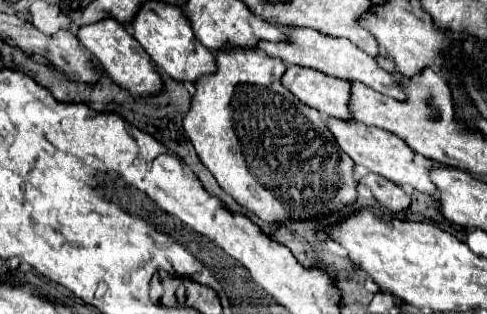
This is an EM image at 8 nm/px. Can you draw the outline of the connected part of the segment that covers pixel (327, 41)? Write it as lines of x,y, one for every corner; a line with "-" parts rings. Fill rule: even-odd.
285,28
287,36
289,36
289,44
261,44
261,50
269,56
281,58
287,66
297,64
297,66
305,66
305,68
313,68
319,70
327,76
335,76
347,82
363,82
367,86
371,86
373,90
391,96
399,102
405,100
405,92
401,88
401,84
397,82
397,78
391,72
385,72
377,60
369,54
365,54
361,48
357,48
355,44
349,44
349,40
333,40
331,36
319,36
317,32
313,32
311,28

